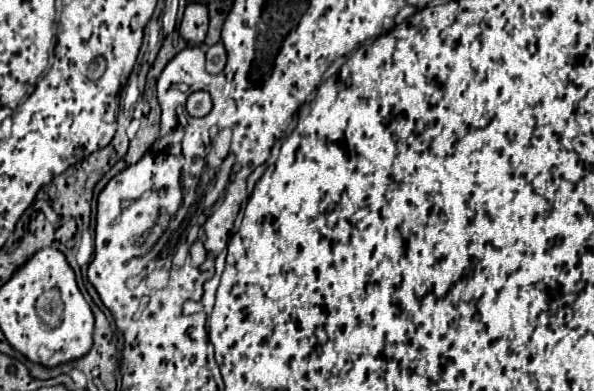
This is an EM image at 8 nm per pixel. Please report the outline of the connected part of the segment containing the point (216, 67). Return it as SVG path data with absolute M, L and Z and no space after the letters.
M221 43L206 49L206 71L216 75L223 71L227 62L227 53Z

